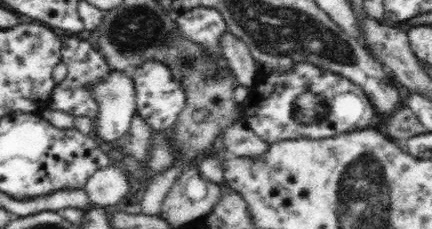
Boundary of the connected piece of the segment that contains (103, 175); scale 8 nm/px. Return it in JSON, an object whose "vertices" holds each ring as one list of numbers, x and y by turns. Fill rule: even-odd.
{"vertices":[[113,162,89,176,83,189,96,206,108,208,117,207,117,204,129,193,130,185,126,171]]}

